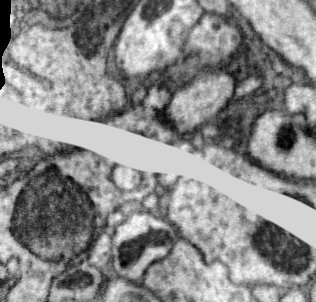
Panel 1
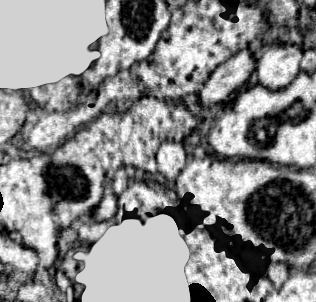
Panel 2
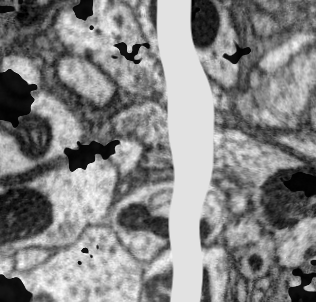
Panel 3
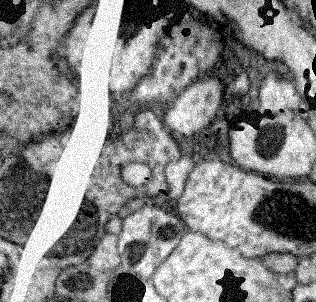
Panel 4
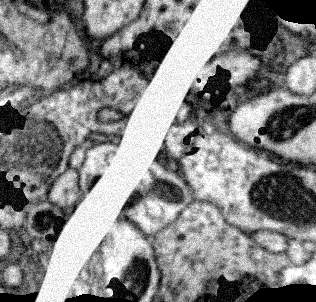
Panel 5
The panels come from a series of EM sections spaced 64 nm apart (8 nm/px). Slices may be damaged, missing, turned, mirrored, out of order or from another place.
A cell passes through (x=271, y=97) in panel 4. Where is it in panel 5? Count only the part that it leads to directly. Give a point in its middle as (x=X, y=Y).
(x=308, y=75)

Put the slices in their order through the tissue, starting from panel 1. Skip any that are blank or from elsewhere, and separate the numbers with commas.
1, 4, 5, 3, 2

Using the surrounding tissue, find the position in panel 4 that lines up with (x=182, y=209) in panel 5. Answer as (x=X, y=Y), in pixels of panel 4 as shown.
(x=179, y=243)

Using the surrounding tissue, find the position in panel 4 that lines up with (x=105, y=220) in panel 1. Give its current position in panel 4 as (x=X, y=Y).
(x=113, y=220)

